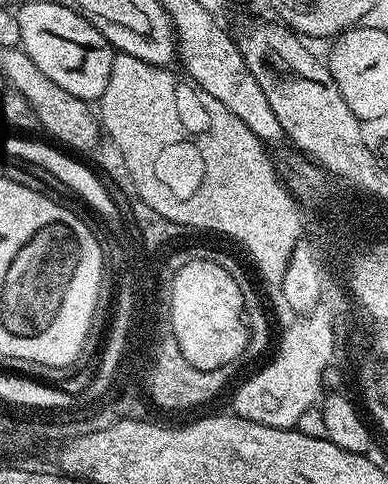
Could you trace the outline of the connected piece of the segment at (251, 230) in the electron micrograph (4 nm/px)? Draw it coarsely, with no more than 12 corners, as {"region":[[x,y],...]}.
{"region":[[117,53],[98,118],[138,195],[241,242],[272,288],[301,205],[265,143]]}

